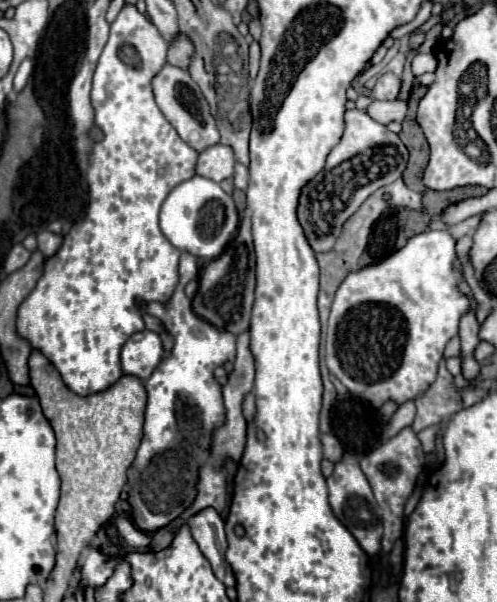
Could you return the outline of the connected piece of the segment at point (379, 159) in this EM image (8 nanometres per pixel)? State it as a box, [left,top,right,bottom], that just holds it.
[297,110,407,252]

